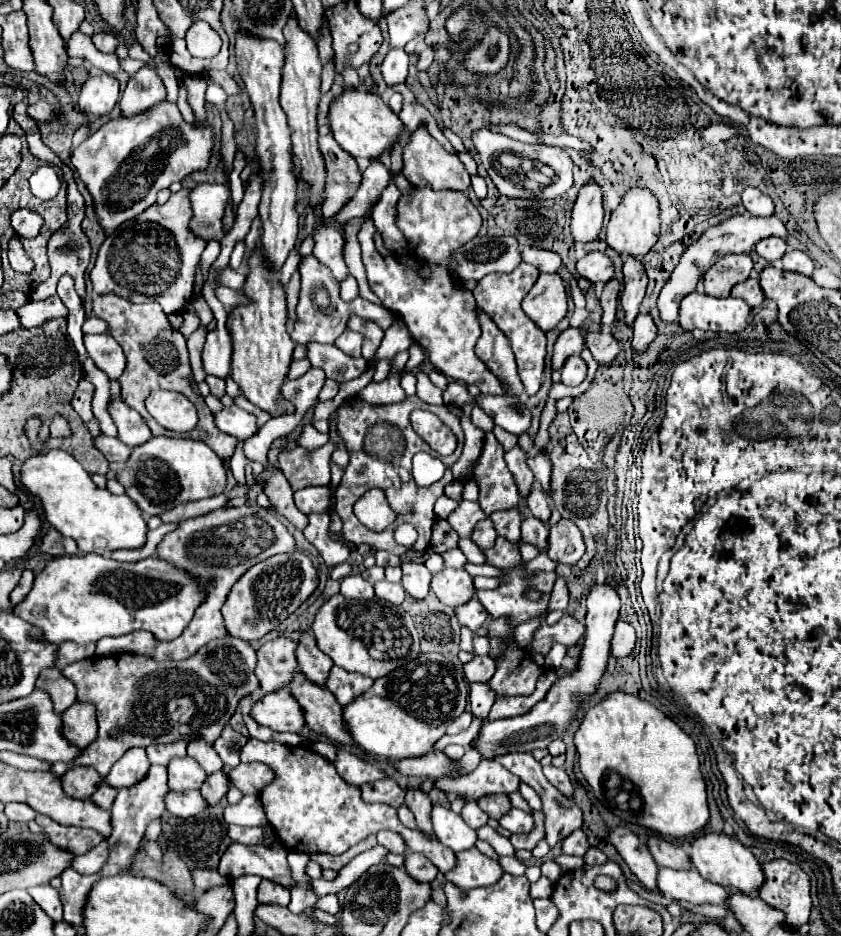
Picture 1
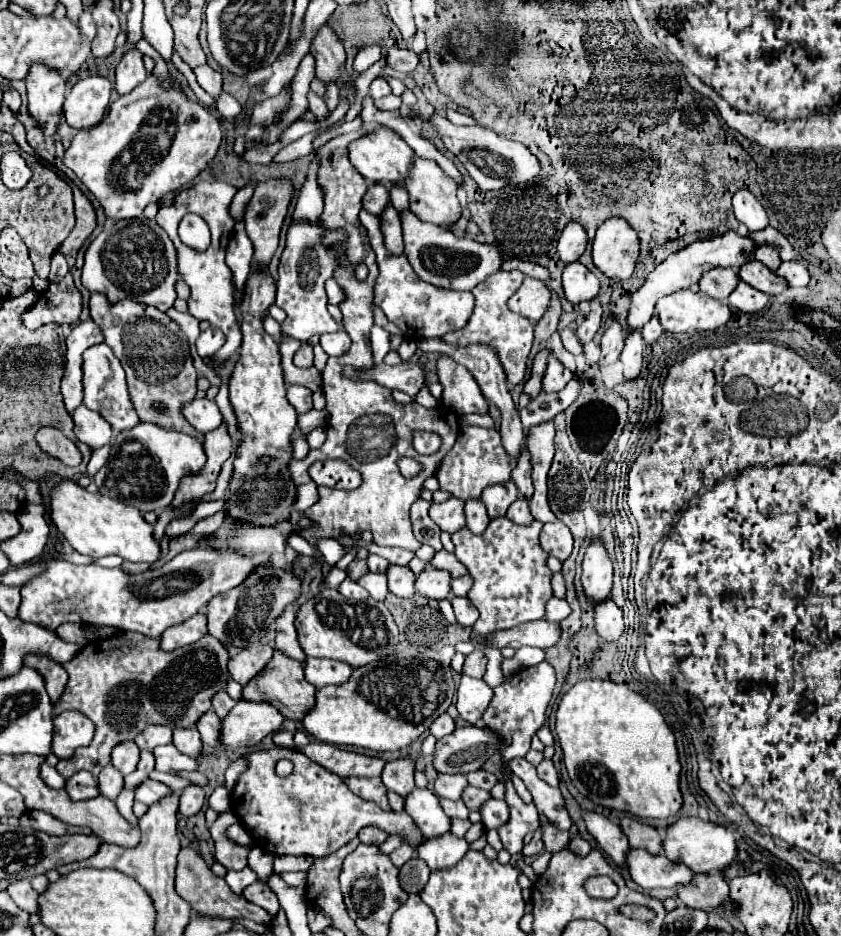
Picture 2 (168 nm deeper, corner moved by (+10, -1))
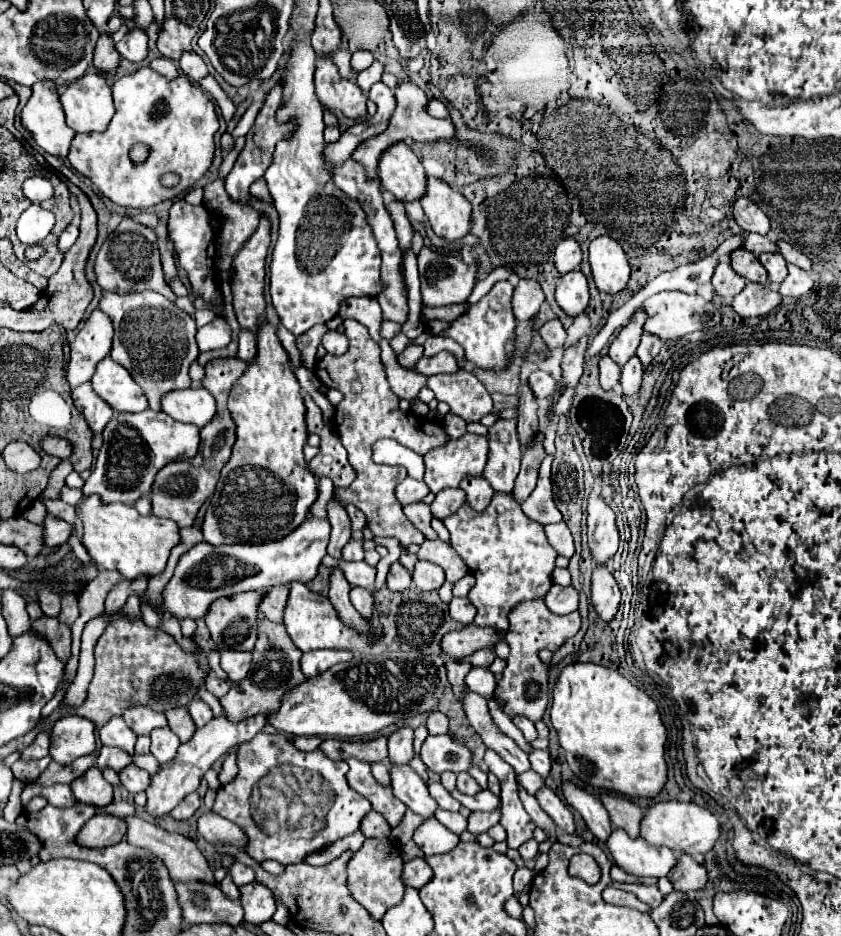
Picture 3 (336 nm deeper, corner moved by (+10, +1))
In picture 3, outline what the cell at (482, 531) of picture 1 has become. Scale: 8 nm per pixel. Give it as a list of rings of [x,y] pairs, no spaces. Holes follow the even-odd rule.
[[[468,476],[466,480],[462,480],[460,488],[466,492],[468,502],[476,510],[484,510],[486,504],[490,504],[490,498],[494,494],[494,488],[488,484],[484,476]]]

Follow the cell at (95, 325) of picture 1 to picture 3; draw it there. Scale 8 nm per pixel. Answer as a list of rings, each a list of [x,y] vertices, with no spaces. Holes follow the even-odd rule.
[[[96,308],[70,344],[70,362],[66,376],[72,388],[92,378],[98,362],[110,354],[112,336],[112,320]]]

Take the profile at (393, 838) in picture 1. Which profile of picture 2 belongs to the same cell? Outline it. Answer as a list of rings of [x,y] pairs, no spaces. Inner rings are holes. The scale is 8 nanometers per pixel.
[[[368,826],[368,828],[362,828],[362,830],[360,830],[358,838],[360,838],[362,844],[374,844],[374,846],[380,846],[388,836],[386,836],[382,830],[376,830],[374,826]]]

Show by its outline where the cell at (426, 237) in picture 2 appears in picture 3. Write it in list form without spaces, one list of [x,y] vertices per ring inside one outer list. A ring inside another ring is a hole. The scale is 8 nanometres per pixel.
[[[422,248],[418,256],[418,270],[420,270],[420,284],[422,284],[422,304],[428,308],[466,302],[476,282],[476,266],[468,266],[458,256],[442,254],[432,248]]]

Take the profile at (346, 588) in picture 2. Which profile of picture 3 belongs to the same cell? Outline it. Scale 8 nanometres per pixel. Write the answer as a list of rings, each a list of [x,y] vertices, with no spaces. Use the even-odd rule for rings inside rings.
[[[352,588],[350,590],[350,600],[352,600],[354,608],[362,614],[362,618],[368,620],[372,616],[374,600],[372,600],[372,594],[366,588]]]

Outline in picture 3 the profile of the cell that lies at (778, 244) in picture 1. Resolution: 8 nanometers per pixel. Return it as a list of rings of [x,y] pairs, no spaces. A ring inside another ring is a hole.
[[[760,254],[758,260],[768,272],[768,280],[774,284],[782,284],[786,278],[786,260],[780,254]]]

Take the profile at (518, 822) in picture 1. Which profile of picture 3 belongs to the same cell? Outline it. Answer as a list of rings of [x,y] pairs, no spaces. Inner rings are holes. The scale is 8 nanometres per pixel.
[[[452,790],[452,796],[454,796],[462,806],[466,806],[468,810],[490,812],[490,810],[494,810],[494,808],[500,804],[500,798],[494,796],[494,794],[488,792],[488,790],[482,790],[482,792],[478,792],[478,794],[474,794],[474,796],[466,796],[466,794],[460,794],[458,790]]]

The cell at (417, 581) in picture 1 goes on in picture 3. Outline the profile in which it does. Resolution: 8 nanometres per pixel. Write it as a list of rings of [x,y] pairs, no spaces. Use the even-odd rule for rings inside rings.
[[[394,562],[394,564],[390,566],[386,586],[388,586],[390,590],[402,592],[402,590],[406,590],[406,588],[412,586],[412,576],[410,576],[410,572],[408,572],[400,562]]]

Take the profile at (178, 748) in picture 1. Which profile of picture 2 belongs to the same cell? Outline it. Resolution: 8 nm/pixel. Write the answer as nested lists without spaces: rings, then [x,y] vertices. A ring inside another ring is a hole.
[[[150,726],[150,730],[138,734],[134,740],[140,750],[154,750],[162,744],[172,744],[172,730],[166,730],[166,726]]]

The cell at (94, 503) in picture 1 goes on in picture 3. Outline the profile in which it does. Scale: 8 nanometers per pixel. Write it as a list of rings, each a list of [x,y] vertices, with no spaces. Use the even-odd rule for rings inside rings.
[[[98,496],[82,500],[78,506],[78,518],[82,522],[82,544],[86,546],[92,560],[104,570],[116,570],[122,578],[136,580],[138,576],[158,576],[164,572],[170,550],[180,544],[180,528],[168,518],[154,514],[142,516],[134,506],[110,504],[104,506]]]

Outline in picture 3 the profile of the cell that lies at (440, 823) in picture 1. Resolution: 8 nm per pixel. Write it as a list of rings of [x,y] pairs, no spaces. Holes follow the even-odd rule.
[[[390,766],[390,786],[394,790],[394,796],[398,800],[402,800],[412,812],[430,818],[434,814],[434,810],[438,808],[436,800],[428,794],[428,786],[424,784],[424,780],[408,766]]]

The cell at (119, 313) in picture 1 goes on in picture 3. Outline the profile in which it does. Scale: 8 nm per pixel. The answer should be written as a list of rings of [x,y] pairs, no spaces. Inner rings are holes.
[[[104,292],[100,310],[112,318],[116,330],[110,356],[144,388],[150,408],[160,408],[160,398],[166,392],[190,386],[188,366],[200,354],[194,338],[196,322],[190,314],[156,292],[130,292],[124,296]]]

